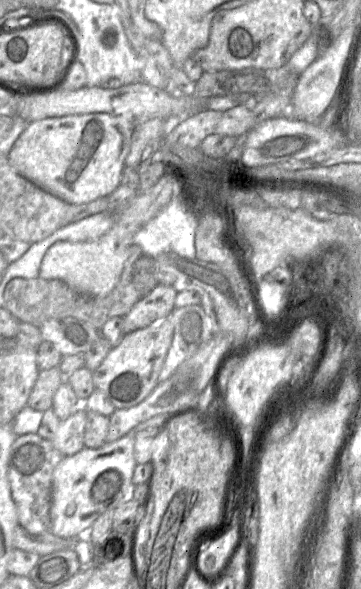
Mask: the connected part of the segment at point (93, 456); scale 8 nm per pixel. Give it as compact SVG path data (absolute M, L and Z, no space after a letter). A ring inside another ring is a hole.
M130 432L100 448L84 447L76 454L65 457L53 472L52 505L50 509L50 532L59 537L72 537L90 528L103 513L113 511L126 500L134 490L132 482L137 462L134 458L135 433Z

